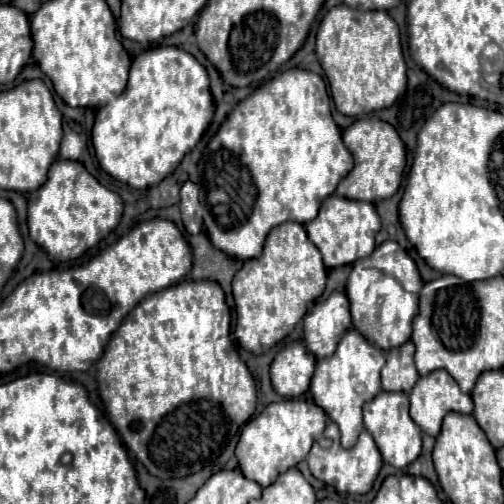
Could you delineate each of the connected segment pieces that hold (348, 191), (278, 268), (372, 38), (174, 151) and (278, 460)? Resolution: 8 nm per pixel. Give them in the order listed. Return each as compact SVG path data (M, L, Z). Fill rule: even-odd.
M362 118L356 120L350 128L342 132L344 146L352 152L354 156L354 168L352 172L338 184L336 194L342 198L350 200L362 200L362 202L380 202L386 198L392 198L402 182L404 166L406 166L406 148L388 122L382 120L370 120Z
M284 222L270 230L260 258L246 260L232 282L236 302L238 346L260 356L270 350L306 316L316 298L324 292L326 268L320 250L308 240L306 230L298 222Z
M344 4L334 6L320 22L316 56L326 72L336 110L344 116L370 114L390 108L406 90L406 62L400 30L386 12L360 12Z
M160 46L135 56L130 66L126 90L116 100L102 106L96 114L92 144L102 170L108 172L114 180L138 190L158 186L166 176L174 174L182 158L192 152L212 120L214 100L208 86L210 80L204 66L192 54L180 48Z
M310 398L272 402L270 406L264 408L264 412L252 418L240 434L236 446L236 458L242 474L248 480L258 482L262 488L270 486L270 482L274 482L278 474L294 468L308 456L312 442L322 434L324 426L326 426L324 410L318 408Z

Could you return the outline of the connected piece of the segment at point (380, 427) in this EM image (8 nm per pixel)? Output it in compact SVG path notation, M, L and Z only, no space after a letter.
M382 392L364 406L364 426L372 434L382 460L394 468L412 464L422 450L422 430L408 416L408 396L404 392Z

